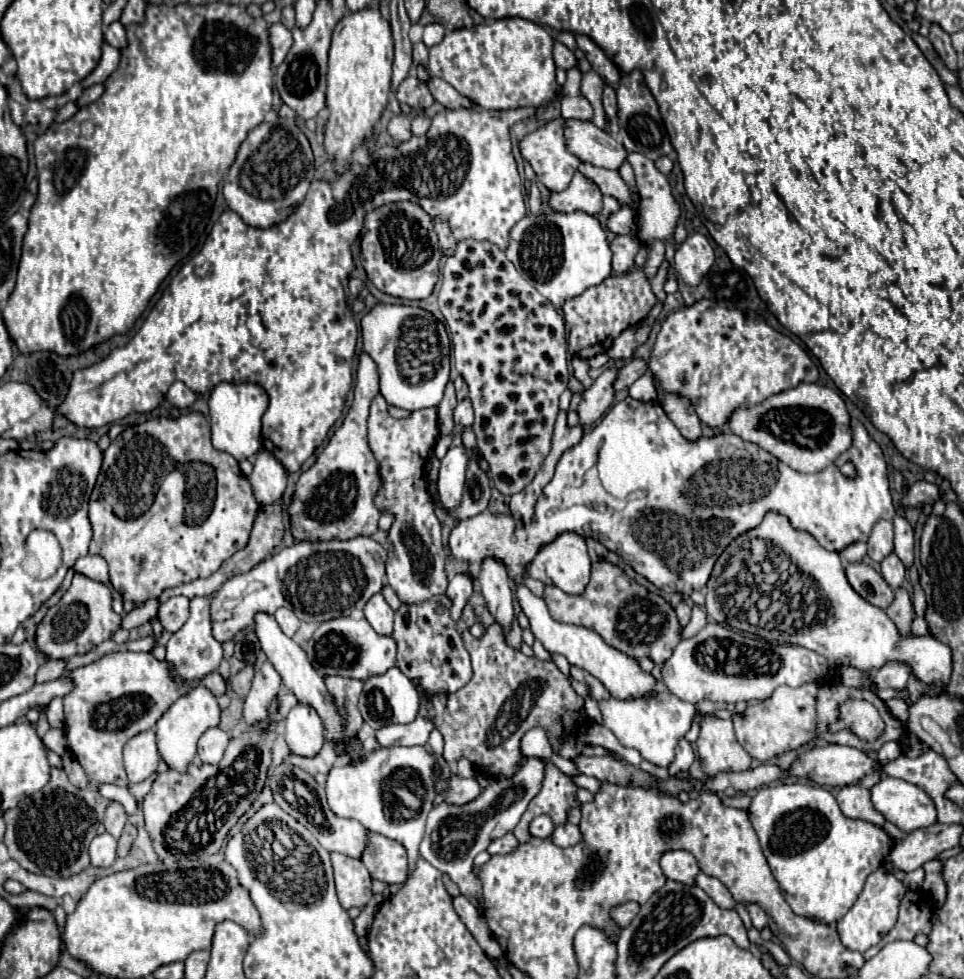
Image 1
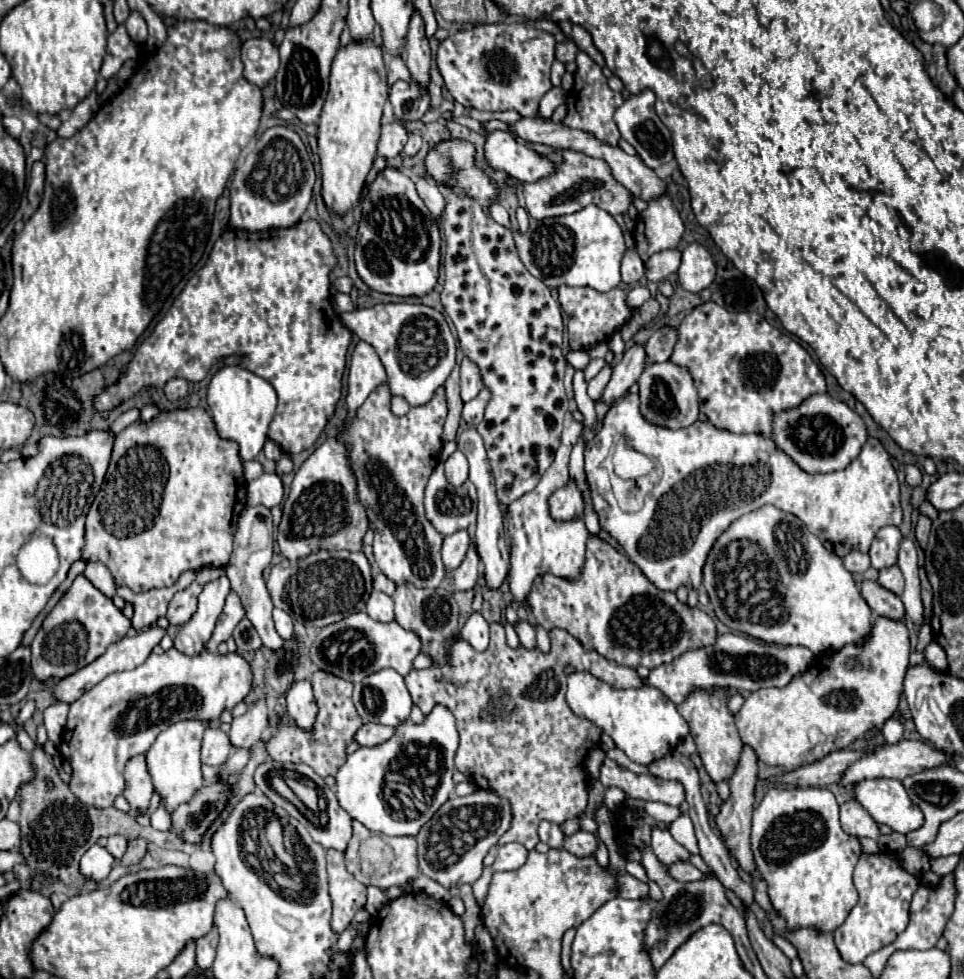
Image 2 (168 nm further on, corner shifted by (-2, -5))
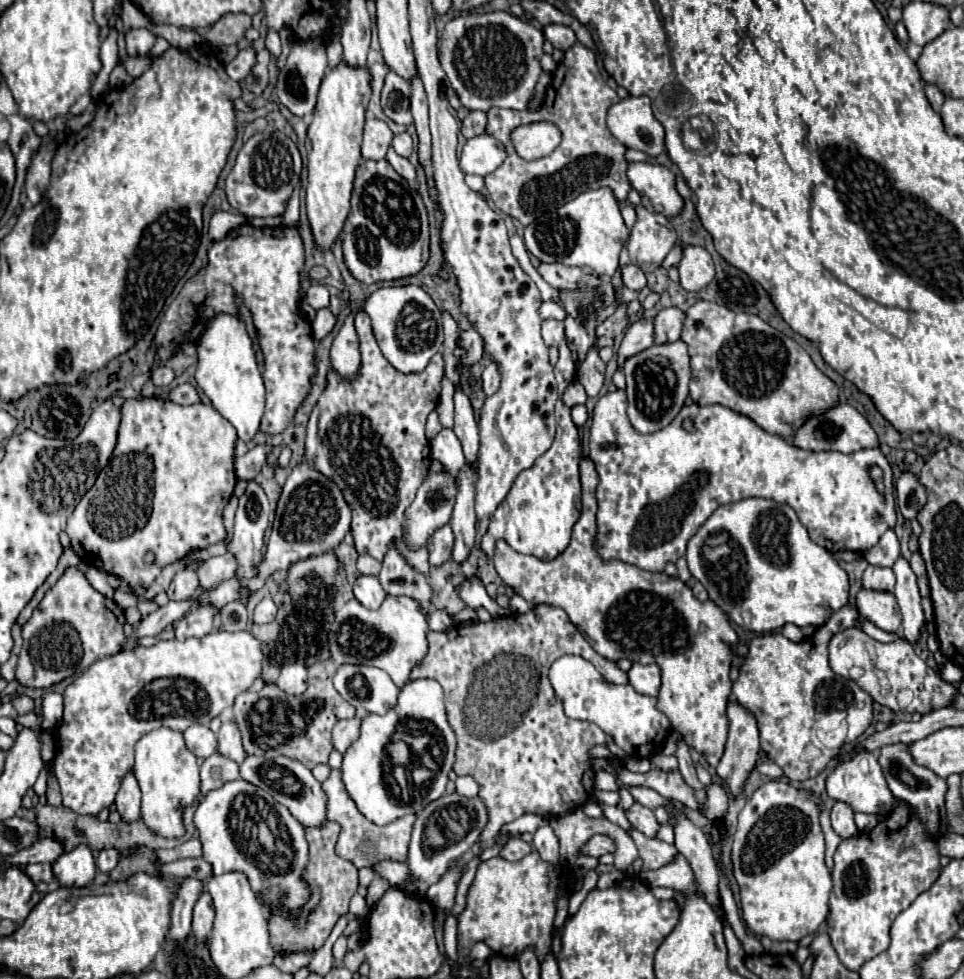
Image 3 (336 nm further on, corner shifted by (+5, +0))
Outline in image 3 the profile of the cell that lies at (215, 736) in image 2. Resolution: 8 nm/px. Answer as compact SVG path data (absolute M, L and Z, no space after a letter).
M194 724L190 726L188 730L182 732L184 736L184 742L188 746L188 750L194 754L194 756L200 756L200 758L208 758L216 752L218 748L218 742L216 742L216 736L214 732L204 726L204 724Z

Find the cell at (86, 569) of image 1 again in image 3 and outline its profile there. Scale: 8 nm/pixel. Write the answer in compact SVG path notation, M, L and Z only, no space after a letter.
M88 568L86 578L88 578L88 582L90 582L100 594L104 594L106 598L114 598L114 588L108 584L108 574L106 574L104 570Z

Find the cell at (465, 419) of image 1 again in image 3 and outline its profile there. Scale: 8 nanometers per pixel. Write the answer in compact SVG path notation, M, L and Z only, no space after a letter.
M490 362L486 366L486 370L482 372L482 388L484 392L490 396L498 390L500 386L500 374L498 374L498 362Z

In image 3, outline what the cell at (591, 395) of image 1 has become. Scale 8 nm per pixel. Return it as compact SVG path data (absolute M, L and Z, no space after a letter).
M644 316L640 320L636 320L628 330L626 336L622 340L620 346L620 356L618 356L618 364L624 364L624 360L628 356L634 356L646 348L650 348L654 344L654 318L652 316Z

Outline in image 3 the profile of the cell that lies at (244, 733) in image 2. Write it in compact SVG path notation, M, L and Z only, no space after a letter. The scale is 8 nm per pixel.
M234 720L222 724L220 732L218 732L218 752L230 760L234 760L236 764L242 764L246 758L246 752L242 748L242 738L240 732L234 724Z

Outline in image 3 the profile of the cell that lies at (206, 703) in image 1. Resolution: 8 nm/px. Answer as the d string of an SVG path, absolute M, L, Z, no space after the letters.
M158 728L150 734L142 736L136 742L136 764L134 764L134 776L138 780L138 786L142 790L142 820L154 834L162 834L164 838L182 838L184 836L184 810L196 802L200 796L200 776L198 776L198 762L196 756L190 754L190 750L184 744L182 732L174 732L170 728Z

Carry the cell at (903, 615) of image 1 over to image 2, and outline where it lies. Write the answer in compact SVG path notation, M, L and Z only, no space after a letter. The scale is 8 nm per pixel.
M875 617L871 635L863 645L845 645L833 655L817 657L809 671L797 675L783 689L773 687L749 693L741 711L735 715L735 725L739 729L741 741L755 751L759 761L773 767L779 765L785 771L813 763L831 751L843 749L851 741L859 739L861 733L865 733L869 727L881 727L897 711L905 671L909 667L909 655L911 643L905 621Z

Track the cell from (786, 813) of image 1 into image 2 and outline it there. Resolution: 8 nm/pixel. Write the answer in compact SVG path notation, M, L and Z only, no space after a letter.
M773 787L765 793L763 801L759 803L759 807L753 811L753 833L751 833L751 847L753 847L753 855L755 855L755 863L757 863L757 871L761 873L761 877L767 879L769 883L769 897L773 907L779 911L779 915L785 917L787 927L789 929L799 929L799 927L817 927L819 931L831 933L835 931L849 915L849 911L857 905L857 889L853 887L853 871L857 865L857 859L863 855L863 847L859 837L847 835L841 825L839 825L839 805L835 801L835 795L825 789L825 787L789 787L789 789L781 789L781 787Z

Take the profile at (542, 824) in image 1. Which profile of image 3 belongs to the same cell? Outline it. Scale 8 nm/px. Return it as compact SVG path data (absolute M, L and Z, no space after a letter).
M544 824L534 832L532 846L544 862L558 864L558 838L556 838L554 830L550 828L550 824Z

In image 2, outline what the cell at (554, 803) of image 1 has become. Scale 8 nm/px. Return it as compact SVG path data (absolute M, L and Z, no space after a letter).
M493 623L491 643L483 653L471 649L467 641L457 639L447 665L431 665L421 671L413 669L405 677L413 703L423 715L429 715L435 703L441 703L455 715L461 739L455 753L455 767L467 773L477 785L483 785L485 777L491 791L511 801L513 825L497 845L517 841L529 851L537 845L539 821L547 819L561 825L585 813L587 783L583 759L601 737L601 729L595 723L573 715L565 703L567 677L563 667L573 665L577 671L589 671L613 689L643 685L635 669L611 665L599 653L585 651L567 631L553 629L549 637L549 655L543 655L539 649L511 649L505 643L503 625Z

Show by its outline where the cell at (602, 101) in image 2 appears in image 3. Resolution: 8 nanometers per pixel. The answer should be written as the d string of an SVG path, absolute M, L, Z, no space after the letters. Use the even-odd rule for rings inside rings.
M580 42L568 48L564 60L554 70L550 84L552 86L548 86L540 108L534 112L530 110L518 112L518 110L502 110L502 108L488 110L486 134L494 136L504 144L506 160L498 170L484 176L484 184L496 208L520 220L522 226L528 226L546 210L560 208L562 204L574 200L578 194L586 190L608 186L614 190L614 196L622 202L626 200L632 188L626 176L628 170L628 160L624 158L626 146L620 144L606 126L606 112L612 104L618 102L618 94L600 76L594 52L582 46ZM542 120L552 122L560 128L562 142L550 156L542 160L526 162L512 148L510 132L516 126L542 122Z

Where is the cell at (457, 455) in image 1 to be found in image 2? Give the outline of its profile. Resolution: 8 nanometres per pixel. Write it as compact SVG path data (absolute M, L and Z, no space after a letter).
M459 449L445 461L445 477L453 487L461 487L467 481L467 457Z

